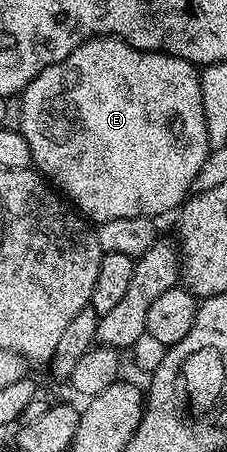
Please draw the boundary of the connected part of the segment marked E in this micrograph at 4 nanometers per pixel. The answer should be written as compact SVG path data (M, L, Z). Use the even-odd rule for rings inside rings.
M94 37L76 47L76 51L68 55L68 59L52 63L52 67L40 71L40 75L36 75L36 79L32 79L32 83L28 83L28 87L22 90L20 100L22 110L19 113L17 110L16 125L28 141L28 151L32 151L33 168L41 173L73 208L94 223L133 216L158 219L161 213L173 214L187 200L188 194L193 190L196 175L200 175L200 167L204 167L204 159L211 151L208 127L204 119L202 78L195 65L167 53L149 53L137 49L119 37Z

